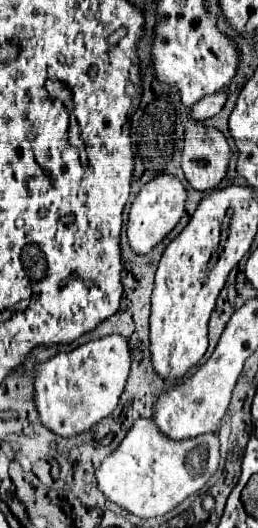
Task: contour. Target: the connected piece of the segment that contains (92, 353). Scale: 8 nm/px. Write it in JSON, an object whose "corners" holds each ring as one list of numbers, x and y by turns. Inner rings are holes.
{"corners":[[107,335,89,341,75,351,57,353,45,363,35,365,33,403,39,421,61,437,73,437,105,419,119,401,129,375,129,347,121,335]]}

